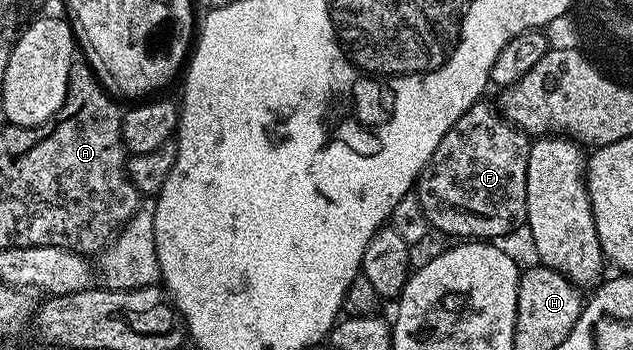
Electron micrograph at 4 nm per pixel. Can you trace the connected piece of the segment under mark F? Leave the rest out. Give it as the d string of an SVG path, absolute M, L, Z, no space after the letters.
M487 100L474 102L457 124L437 144L427 166L419 173L419 203L432 231L452 234L455 240L503 240L506 234L522 227L527 220L527 165L531 142L522 130L516 130L502 113Z

